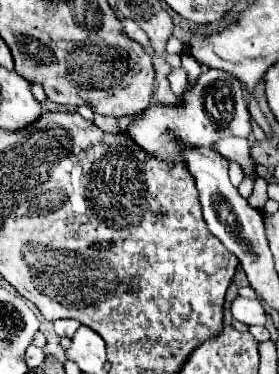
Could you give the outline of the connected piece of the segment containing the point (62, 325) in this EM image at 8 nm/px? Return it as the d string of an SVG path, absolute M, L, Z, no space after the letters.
M56 320L54 322L54 332L58 334L58 336L72 336L76 330L78 330L78 322L76 320Z

